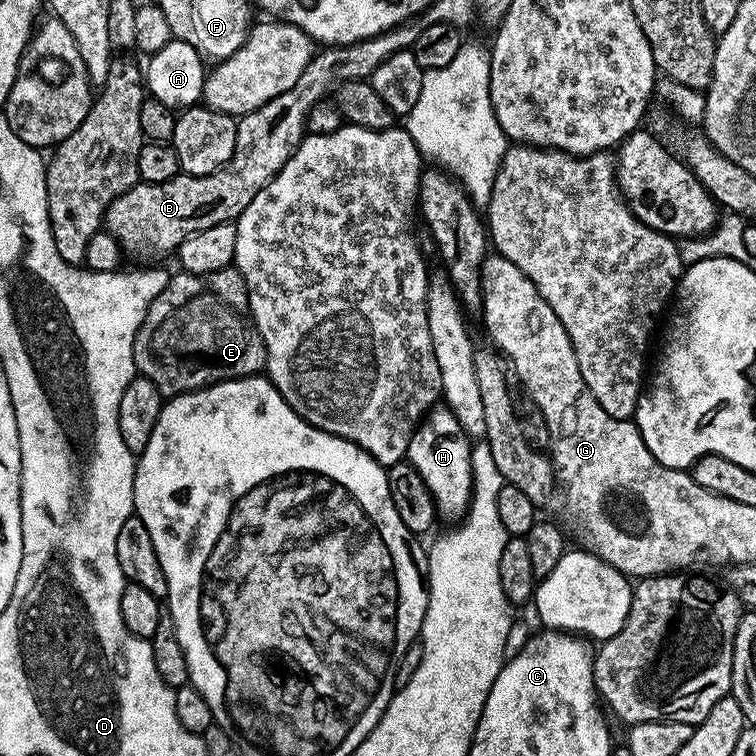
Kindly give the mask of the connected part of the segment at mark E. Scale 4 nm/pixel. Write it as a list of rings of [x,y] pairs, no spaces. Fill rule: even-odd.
[[[229,266],[222,270],[214,270],[210,274],[194,274],[193,272],[185,272],[183,270],[177,271],[177,273],[177,276],[175,273],[169,279],[166,290],[162,290],[162,294],[158,294],[158,298],[154,298],[154,302],[150,302],[150,306],[144,315],[142,326],[134,338],[132,353],[134,354],[137,373],[150,378],[150,382],[154,382],[154,386],[158,386],[160,395],[165,398],[180,396],[183,392],[196,392],[200,388],[209,388],[211,384],[220,384],[223,380],[237,380],[247,376],[261,375],[268,366],[266,346],[262,342],[262,334],[258,334],[258,326],[254,322],[252,311],[250,310],[250,298],[246,290],[246,282],[239,270],[235,266]]]

